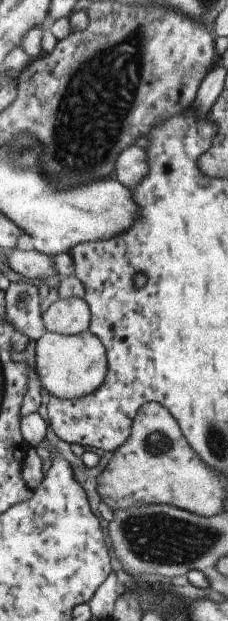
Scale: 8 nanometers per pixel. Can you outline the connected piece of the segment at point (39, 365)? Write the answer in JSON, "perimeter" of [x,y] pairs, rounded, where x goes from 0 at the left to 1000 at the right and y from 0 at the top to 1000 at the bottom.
{"perimeter":[[[364,533],[360,536],[311,541],[276,541],[237,535],[189,536],[189,539],[154,549],[145,588],[189,626],[206,628],[219,638],[276,644],[338,643],[364,639],[364,636],[382,636],[382,633],[399,634],[399,630],[417,630],[417,626],[434,626],[434,623],[452,620],[461,604],[469,604],[461,562],[443,549],[390,533]]]}

